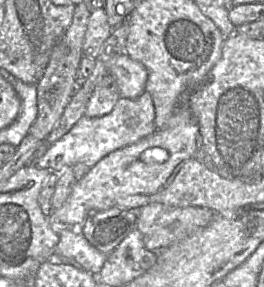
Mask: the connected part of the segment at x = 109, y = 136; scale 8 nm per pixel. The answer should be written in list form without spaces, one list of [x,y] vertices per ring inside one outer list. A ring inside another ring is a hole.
[[[144,91],[136,99],[120,97],[109,114],[99,118],[83,116],[68,133],[52,144],[41,158],[30,164],[57,174],[77,163],[84,163],[91,168],[111,152],[132,145],[155,132],[154,120],[155,108],[148,92]]]

